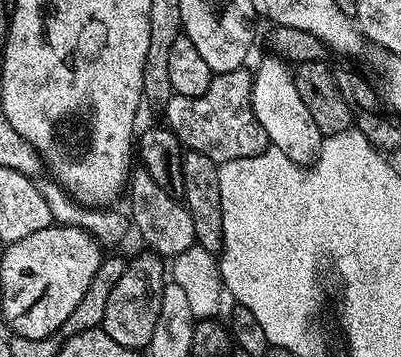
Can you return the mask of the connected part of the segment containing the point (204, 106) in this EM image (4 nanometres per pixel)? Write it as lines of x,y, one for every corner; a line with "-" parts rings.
240,68
214,75
209,88
201,92
201,96
194,98
175,94
165,104
166,125
186,149
201,152
214,162
222,164
257,156
261,151
268,149
269,143
266,132
251,111
252,81
252,71

